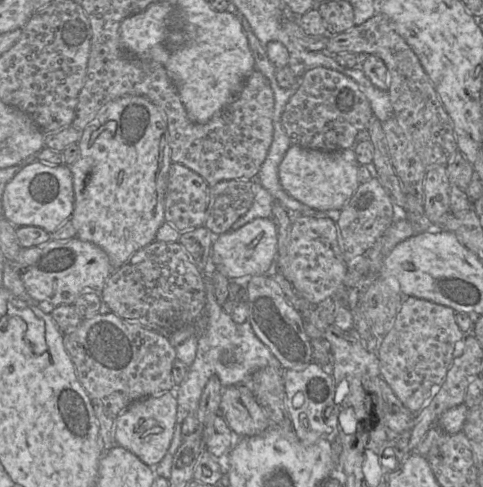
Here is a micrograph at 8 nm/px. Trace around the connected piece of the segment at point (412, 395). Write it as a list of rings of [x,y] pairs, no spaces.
[[[407,296],[392,328],[380,339],[377,350],[380,375],[402,404],[414,414],[433,396],[454,357],[458,356],[466,334],[459,328],[455,314],[450,307]]]

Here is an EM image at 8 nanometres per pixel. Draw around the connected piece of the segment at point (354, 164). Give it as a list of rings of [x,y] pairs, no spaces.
[[[292,145],[278,169],[282,188],[298,202],[319,211],[342,210],[360,185],[359,163],[352,148],[327,152]]]

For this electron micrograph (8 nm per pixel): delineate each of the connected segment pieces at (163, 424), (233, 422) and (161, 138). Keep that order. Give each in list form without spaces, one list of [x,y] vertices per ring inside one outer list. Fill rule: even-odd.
[[[167,391],[136,400],[115,419],[115,443],[154,469],[169,449],[176,427],[176,418],[177,398],[173,392]]]
[[[246,385],[224,387],[220,413],[236,439],[261,434],[271,426],[264,410]]]
[[[124,96],[105,104],[95,118],[82,131],[78,141],[79,155],[70,166],[74,190],[74,210],[70,220],[76,229],[76,237],[100,247],[108,256],[114,270],[120,268],[134,253],[155,241],[156,233],[164,223],[164,198],[167,189],[169,169],[172,164],[168,145],[166,118],[161,109],[142,96]]]

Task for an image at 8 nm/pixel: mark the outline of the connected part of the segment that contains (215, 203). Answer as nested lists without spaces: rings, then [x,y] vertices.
[[[226,180],[209,188],[204,226],[216,235],[231,231],[232,225],[251,208],[252,180]]]

